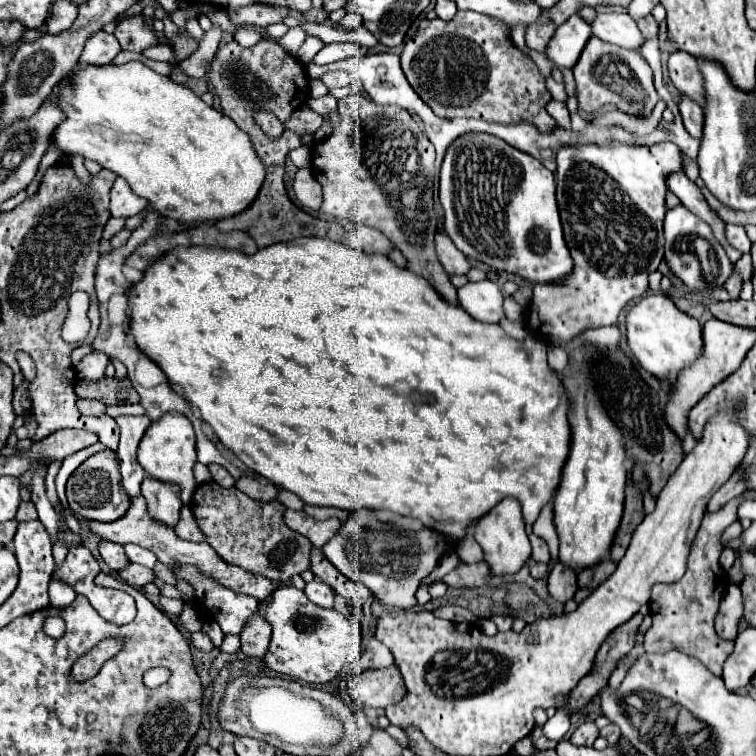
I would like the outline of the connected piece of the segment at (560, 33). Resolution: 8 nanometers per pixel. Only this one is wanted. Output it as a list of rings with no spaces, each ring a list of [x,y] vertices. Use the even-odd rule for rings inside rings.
[[[572,14],[562,26],[558,26],[556,34],[552,36],[546,56],[558,66],[558,68],[568,68],[572,70],[592,36],[590,24],[584,22],[578,14]]]

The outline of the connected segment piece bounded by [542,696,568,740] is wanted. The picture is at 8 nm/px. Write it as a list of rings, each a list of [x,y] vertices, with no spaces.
[[[566,696],[558,698],[558,710],[556,710],[556,714],[554,714],[554,716],[544,724],[544,728],[542,728],[544,736],[550,738],[550,740],[562,740],[562,736],[568,732],[568,716],[566,716],[566,712],[562,710],[564,702],[566,702]]]

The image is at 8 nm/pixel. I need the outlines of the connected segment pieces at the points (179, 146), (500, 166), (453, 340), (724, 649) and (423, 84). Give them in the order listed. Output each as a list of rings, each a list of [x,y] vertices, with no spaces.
[[[128,62],[128,64],[122,64],[122,66],[116,66],[116,64],[110,64],[110,66],[82,66],[78,64],[72,74],[68,78],[64,78],[58,86],[56,86],[56,92],[58,92],[58,106],[60,110],[66,114],[66,120],[54,130],[52,138],[50,138],[50,144],[56,146],[62,154],[68,154],[68,156],[82,156],[82,158],[88,158],[88,160],[94,160],[98,162],[102,168],[106,170],[112,170],[116,172],[118,176],[122,176],[130,188],[138,194],[138,196],[144,196],[152,208],[156,212],[160,212],[162,216],[170,216],[170,218],[176,218],[176,220],[182,220],[182,222],[192,222],[192,220],[212,220],[212,218],[226,218],[226,216],[232,216],[232,214],[238,214],[242,212],[258,194],[260,186],[262,186],[262,180],[264,180],[264,166],[262,162],[258,160],[252,144],[250,144],[250,138],[246,132],[242,132],[234,122],[230,122],[230,118],[226,118],[224,114],[216,112],[212,106],[204,104],[190,88],[186,86],[180,86],[176,82],[172,82],[168,76],[162,76],[154,70],[150,70],[148,66],[144,66],[142,62]]]
[[[470,132],[448,146],[440,166],[440,202],[446,216],[444,232],[468,258],[484,262],[496,270],[518,274],[534,284],[556,284],[572,272],[574,260],[562,234],[554,174],[534,156],[502,142],[502,138]]]
[[[298,238],[298,240],[292,240],[292,244],[290,242],[282,242],[282,244],[260,248],[256,254],[238,254],[238,250],[210,250],[210,246],[188,246],[188,248],[186,246],[182,246],[182,248],[174,246],[174,250],[170,250],[170,254],[162,254],[162,258],[154,258],[154,262],[146,268],[146,274],[142,276],[142,280],[136,282],[134,286],[130,286],[128,310],[130,310],[128,332],[134,336],[136,348],[162,368],[162,372],[168,376],[170,384],[178,384],[184,390],[184,398],[200,410],[202,420],[206,420],[214,428],[214,432],[218,434],[222,444],[226,448],[234,450],[234,454],[250,470],[266,476],[272,484],[294,492],[306,504],[312,504],[312,506],[336,506],[336,508],[350,510],[350,512],[352,510],[360,510],[360,508],[392,510],[392,512],[402,514],[402,516],[418,518],[418,520],[424,522],[424,526],[434,528],[438,532],[444,532],[444,534],[448,534],[452,538],[462,540],[464,538],[464,528],[468,526],[468,522],[484,516],[490,508],[494,508],[498,504],[498,500],[502,500],[506,496],[518,498],[520,504],[522,504],[522,512],[524,512],[526,524],[534,524],[534,520],[538,518],[542,506],[550,502],[552,492],[558,488],[560,472],[562,472],[562,466],[566,462],[568,448],[570,448],[570,426],[568,426],[568,418],[566,418],[568,398],[566,398],[564,386],[560,384],[556,372],[546,364],[546,344],[542,340],[534,338],[534,336],[528,336],[524,342],[518,342],[518,340],[506,336],[498,324],[486,324],[486,322],[474,320],[460,306],[446,304],[446,300],[442,300],[436,294],[436,290],[422,276],[416,276],[410,270],[398,268],[384,254],[362,254],[362,252],[356,252],[356,250],[344,246],[344,244],[338,244],[338,242],[330,240],[330,238]]]
[[[738,496],[730,500],[724,508],[720,508],[714,514],[706,514],[702,520],[702,526],[692,542],[692,550],[688,556],[688,570],[686,574],[674,582],[674,584],[656,584],[652,588],[652,600],[650,600],[650,614],[652,614],[652,626],[644,636],[644,648],[662,648],[662,650],[680,650],[684,654],[692,654],[698,658],[712,674],[722,674],[724,660],[732,654],[734,642],[722,642],[714,630],[714,616],[718,612],[718,602],[726,590],[728,576],[722,570],[718,558],[722,552],[722,534],[724,530],[736,520],[736,510],[740,502],[754,500]]]
[[[458,10],[452,20],[422,20],[412,40],[406,40],[400,62],[412,88],[442,118],[462,116],[500,124],[528,120],[540,130],[556,126],[546,112],[546,104],[552,100],[546,78],[530,54],[512,44],[510,30],[500,26],[496,18],[486,18],[486,14],[474,10]]]

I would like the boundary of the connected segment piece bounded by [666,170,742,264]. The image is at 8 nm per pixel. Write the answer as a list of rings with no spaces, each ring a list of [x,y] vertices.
[[[680,170],[680,172],[674,172],[674,174],[668,174],[666,186],[668,186],[670,192],[674,192],[674,194],[680,198],[680,202],[682,202],[688,210],[692,210],[696,216],[700,216],[700,218],[711,227],[715,238],[725,249],[728,258],[732,260],[732,264],[736,264],[742,254],[740,254],[740,251],[734,250],[734,248],[728,244],[725,237],[726,223],[718,218],[716,212],[708,206],[708,202],[704,200],[700,188],[698,188],[682,170]]]

